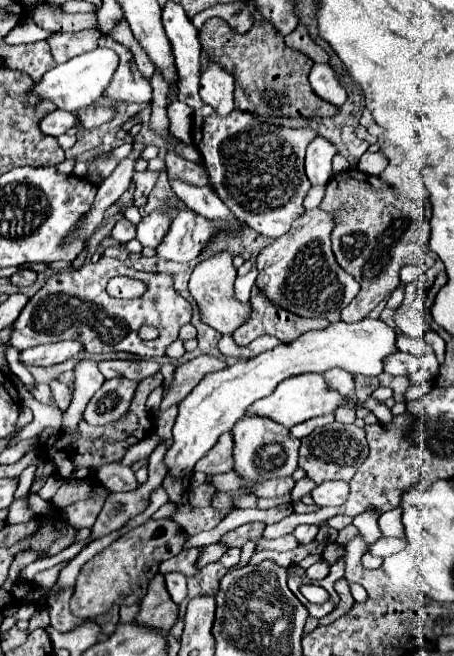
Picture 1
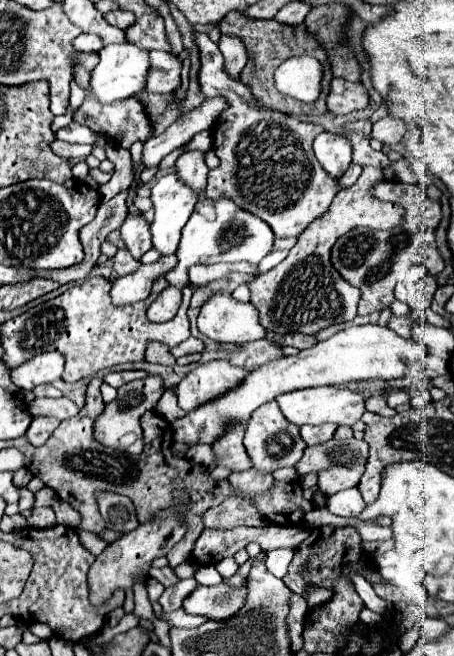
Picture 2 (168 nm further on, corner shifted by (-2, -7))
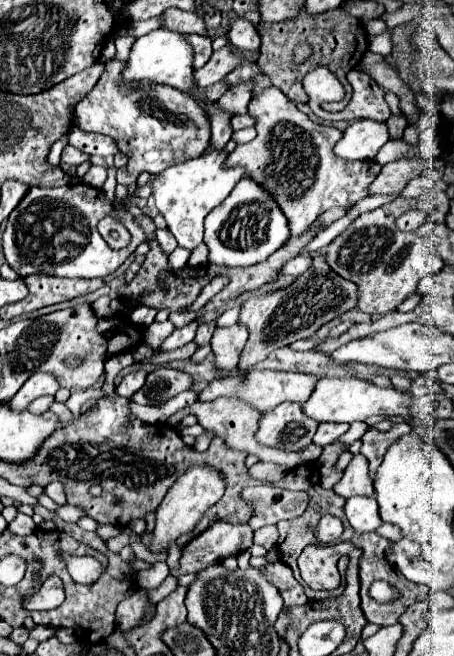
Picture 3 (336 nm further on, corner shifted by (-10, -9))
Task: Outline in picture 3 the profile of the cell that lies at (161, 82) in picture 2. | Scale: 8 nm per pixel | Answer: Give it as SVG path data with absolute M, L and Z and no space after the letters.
M226 45L220 51L214 51L212 57L210 57L210 61L204 67L194 69L194 73L192 73L194 85L200 87L200 89L204 89L208 85L218 83L228 71L232 71L240 63L242 57L250 59L250 61L258 59L258 55L246 55L246 51L240 51L240 49L232 47L232 45Z

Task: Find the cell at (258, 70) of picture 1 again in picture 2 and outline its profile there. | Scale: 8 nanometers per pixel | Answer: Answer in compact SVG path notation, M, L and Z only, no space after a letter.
M230 11L222 23L222 33L224 35L238 35L248 49L248 63L240 73L240 79L252 89L254 97L260 101L260 105L268 107L268 109L276 109L288 115L322 115L326 113L326 103L302 103L298 99L292 99L288 95L282 95L276 87L274 87L274 71L280 63L284 63L290 57L296 57L296 51L304 51L308 55L314 55L322 61L322 65L330 65L328 61L328 51L324 49L324 45L320 45L320 41L316 41L316 37L312 37L312 33L308 33L308 29L304 29L304 23L300 25L284 25L280 21L274 19L252 19L246 17L238 11Z

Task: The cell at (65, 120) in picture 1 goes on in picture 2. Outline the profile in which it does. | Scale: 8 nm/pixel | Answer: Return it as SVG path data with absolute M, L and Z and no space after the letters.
M74 121L68 127L60 129L56 133L56 137L62 139L62 141L68 141L68 143L88 143L88 145L96 145L98 143L98 135L92 129L88 129L86 125L74 123Z

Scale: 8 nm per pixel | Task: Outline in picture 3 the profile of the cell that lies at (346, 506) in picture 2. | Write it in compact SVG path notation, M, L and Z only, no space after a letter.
M350 497L346 499L344 505L344 513L350 521L350 525L358 531L358 533L366 533L366 531L374 531L376 527L380 527L382 519L378 515L378 503L374 497Z

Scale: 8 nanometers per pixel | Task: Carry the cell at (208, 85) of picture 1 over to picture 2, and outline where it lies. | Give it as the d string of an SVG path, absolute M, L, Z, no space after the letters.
M222 35L218 47L226 59L226 71L232 73L232 77L238 77L240 71L244 69L246 61L248 61L248 53L246 53L244 43L240 41L240 37Z

